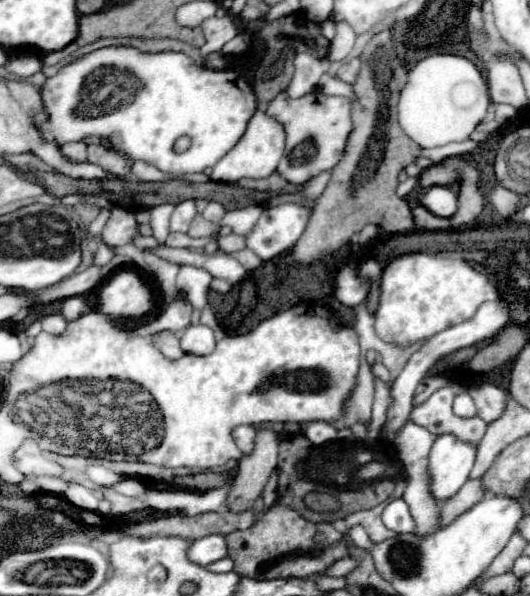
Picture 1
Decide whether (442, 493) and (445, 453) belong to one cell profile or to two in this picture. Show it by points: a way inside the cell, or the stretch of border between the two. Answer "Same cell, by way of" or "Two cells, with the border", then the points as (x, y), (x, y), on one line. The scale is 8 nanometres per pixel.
Same cell, by way of (439, 472)

